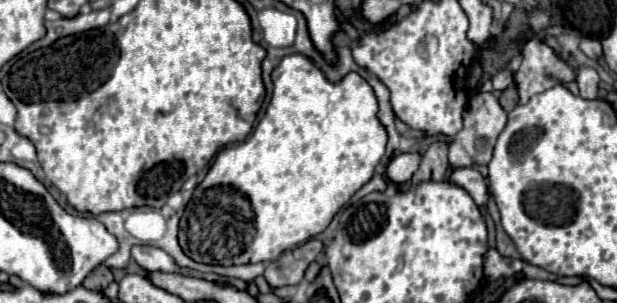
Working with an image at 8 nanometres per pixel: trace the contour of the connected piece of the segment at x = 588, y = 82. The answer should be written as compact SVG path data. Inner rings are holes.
M579 67L577 69L577 85L579 85L581 97L597 99L597 95L599 95L599 75L593 67Z

